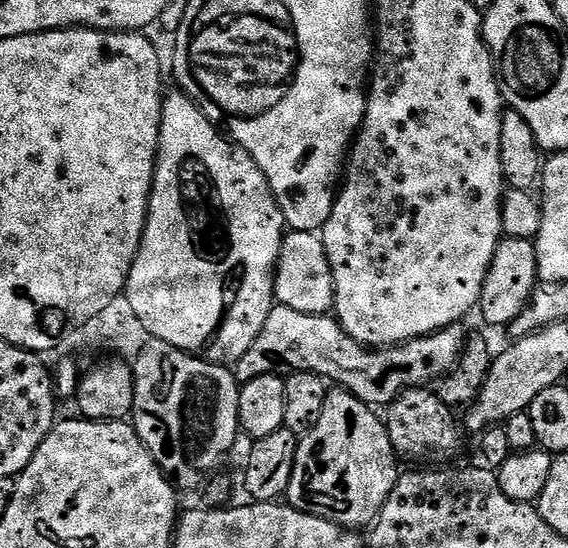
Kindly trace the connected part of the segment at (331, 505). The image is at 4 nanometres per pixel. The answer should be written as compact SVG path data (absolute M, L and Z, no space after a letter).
M330 390L327 401L323 401L323 413L319 413L319 421L307 434L300 436L287 502L290 507L311 513L315 517L323 517L327 521L335 521L341 527L368 528L383 509L391 489L395 489L399 474L397 465L399 458L393 451L391 437L388 436L382 416L374 408L359 401L359 397L355 397L350 391Z

